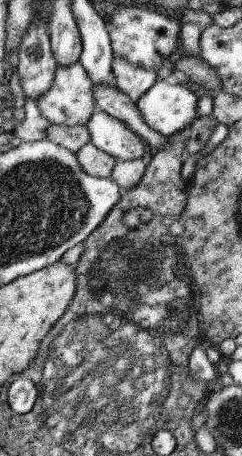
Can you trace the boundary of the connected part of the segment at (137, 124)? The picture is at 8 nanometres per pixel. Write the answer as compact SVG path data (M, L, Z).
M97 86L95 87L96 112L105 112L116 116L117 119L128 123L138 136L141 136L154 151L162 150L170 141L162 133L151 129L146 124L142 113L139 111L136 103L133 103L127 94L124 94L119 88Z

